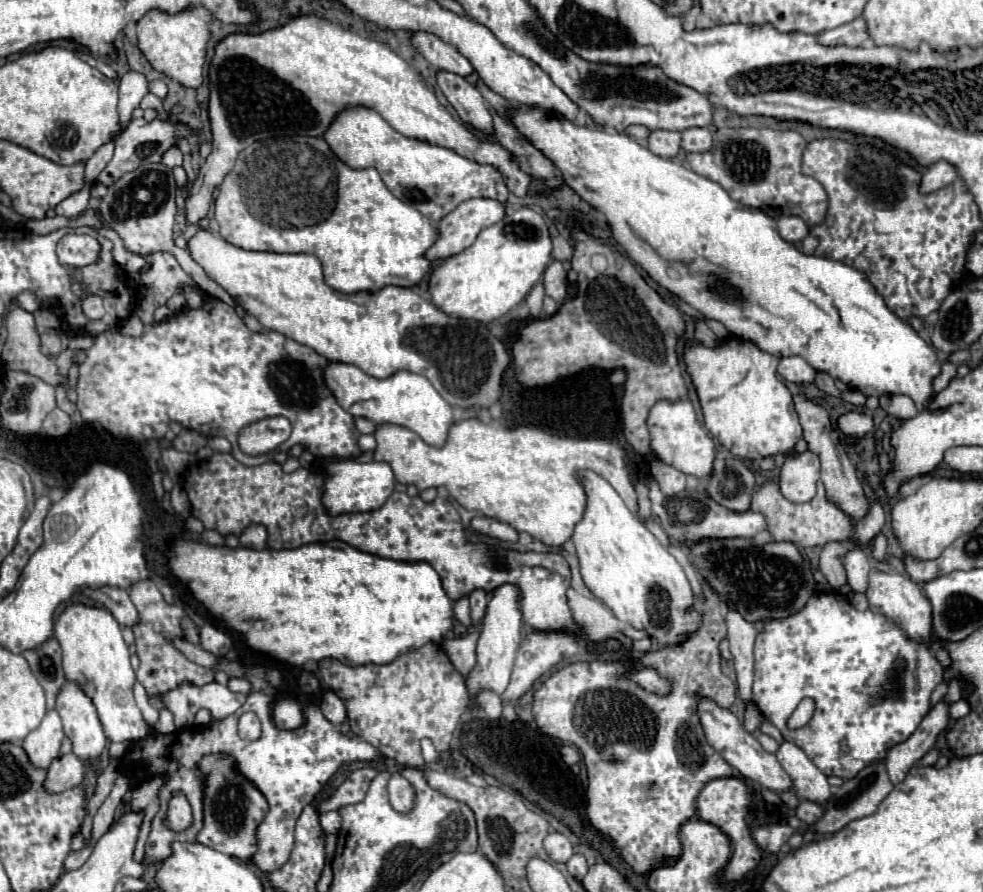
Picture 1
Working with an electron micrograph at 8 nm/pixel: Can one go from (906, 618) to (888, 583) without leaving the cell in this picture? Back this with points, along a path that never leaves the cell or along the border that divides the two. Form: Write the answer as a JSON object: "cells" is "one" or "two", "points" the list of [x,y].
{"cells":"one","points":[[898,598]]}

